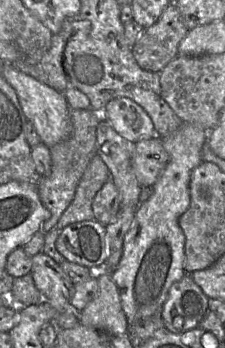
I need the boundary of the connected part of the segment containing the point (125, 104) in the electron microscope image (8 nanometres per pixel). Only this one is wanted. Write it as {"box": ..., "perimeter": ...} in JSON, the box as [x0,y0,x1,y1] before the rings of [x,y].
{"box":[102,98,157,143],"perimeter":[[[129,98],[110,100],[105,105],[102,115],[119,135],[131,142],[137,143],[157,136],[149,115]]]}

